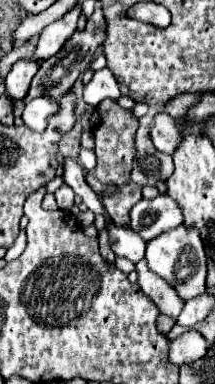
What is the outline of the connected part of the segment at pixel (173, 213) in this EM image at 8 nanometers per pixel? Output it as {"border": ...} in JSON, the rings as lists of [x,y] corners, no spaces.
{"border":[[[159,195],[155,199],[141,199],[131,209],[131,225],[133,231],[139,233],[145,241],[183,225],[183,213],[177,201],[169,195]]]}

